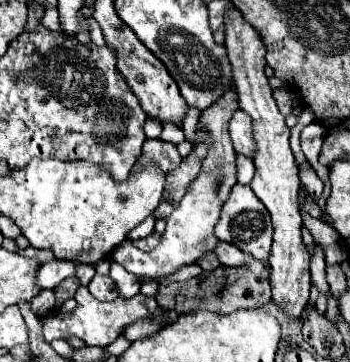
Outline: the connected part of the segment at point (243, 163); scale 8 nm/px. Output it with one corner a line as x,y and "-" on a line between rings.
237,155
237,183
241,185
249,185
251,179
255,175
255,165
251,157
245,155

